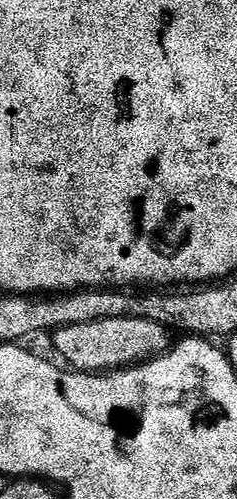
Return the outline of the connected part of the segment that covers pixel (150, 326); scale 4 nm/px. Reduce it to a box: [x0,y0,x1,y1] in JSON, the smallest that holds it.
[54,318,169,374]

